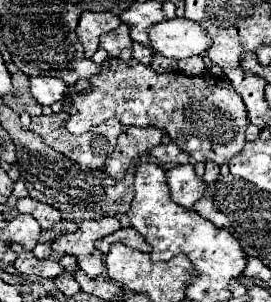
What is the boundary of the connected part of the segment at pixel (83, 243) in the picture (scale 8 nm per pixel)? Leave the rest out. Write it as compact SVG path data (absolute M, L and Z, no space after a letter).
M102 217L98 221L82 221L76 233L66 233L52 243L52 249L58 253L68 253L78 259L78 267L88 277L98 277L104 271L102 253L96 249L96 241L118 231L122 225L116 217Z

